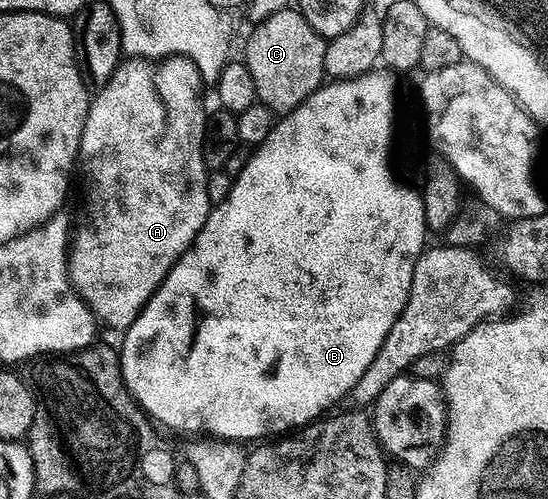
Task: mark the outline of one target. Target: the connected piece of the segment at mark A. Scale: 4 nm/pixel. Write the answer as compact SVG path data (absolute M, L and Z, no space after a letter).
M168 57L160 61L152 70L149 64L133 64L130 70L118 69L116 74L107 80L102 90L92 95L87 112L87 120L83 124L81 133L81 149L79 151L79 166L85 169L86 188L85 206L89 209L89 226L93 230L81 230L74 235L69 253L69 278L73 281L77 293L81 295L93 311L98 323L110 326L113 330L124 332L137 319L139 312L149 303L149 297L161 286L161 282L169 274L169 270L181 259L183 252L199 236L203 224L207 220L211 209L211 203L207 196L207 180L209 174L203 160L203 148L205 147L205 131L207 129L207 113L201 103L201 88L203 81L199 70L188 58Z

